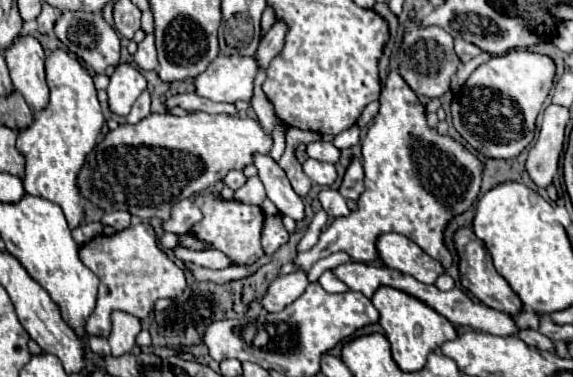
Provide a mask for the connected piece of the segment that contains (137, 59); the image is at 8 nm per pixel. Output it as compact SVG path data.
M148 34L142 44L138 44L138 52L132 58L134 58L134 64L144 72L158 68L158 58L156 58L156 48L154 48L154 36L152 34Z

